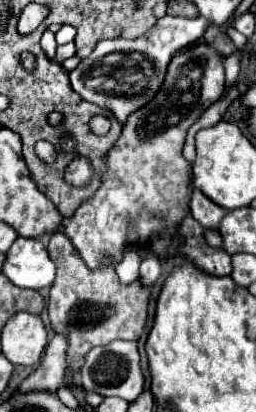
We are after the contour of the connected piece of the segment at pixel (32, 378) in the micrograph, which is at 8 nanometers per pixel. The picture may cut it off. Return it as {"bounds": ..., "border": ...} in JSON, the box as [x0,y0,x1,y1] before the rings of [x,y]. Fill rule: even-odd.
{"bounds":[18,335,66,393],"border":[[[54,335],[48,343],[42,363],[34,369],[20,385],[18,393],[28,391],[46,391],[56,393],[64,385],[64,369],[66,369],[66,337]]]}

